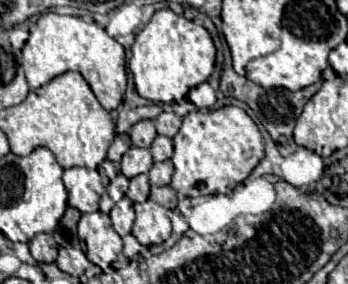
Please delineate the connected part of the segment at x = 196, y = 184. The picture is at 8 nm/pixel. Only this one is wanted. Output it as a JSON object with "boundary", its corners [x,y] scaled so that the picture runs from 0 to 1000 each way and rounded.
{"boundary":[[[675,370],[635,384],[555,391],[526,412],[514,468],[497,482],[503,609],[491,658],[537,694],[658,680],[733,595],[756,553],[756,482],[727,419]]]}

